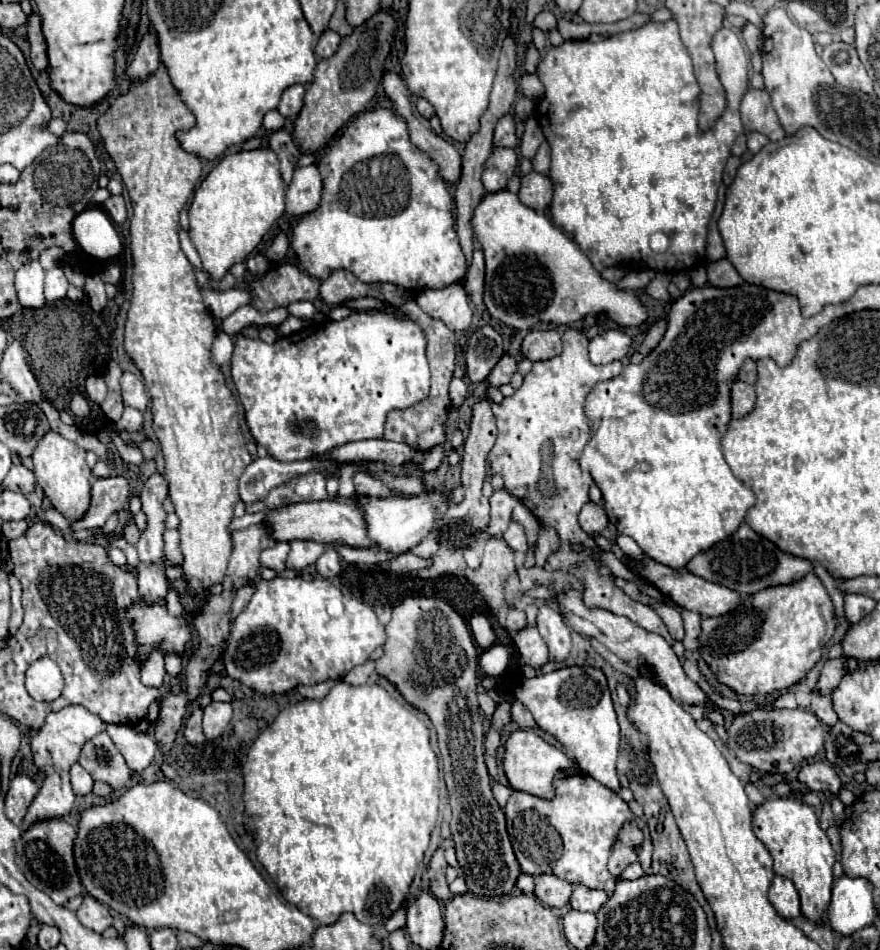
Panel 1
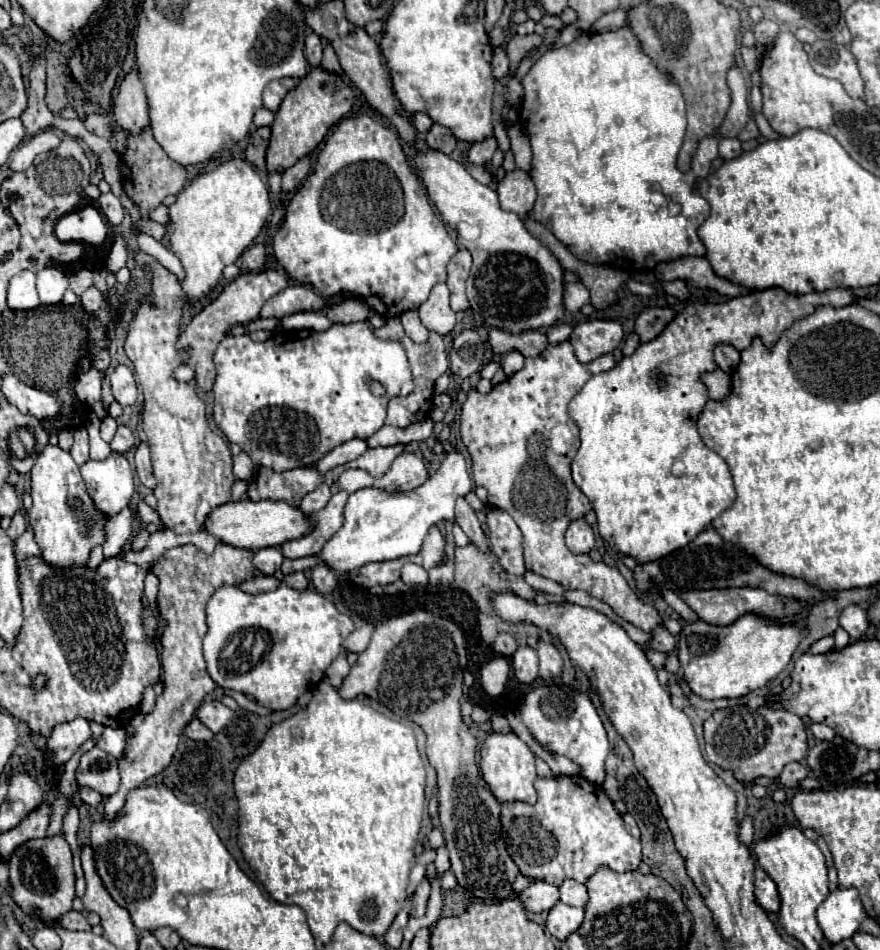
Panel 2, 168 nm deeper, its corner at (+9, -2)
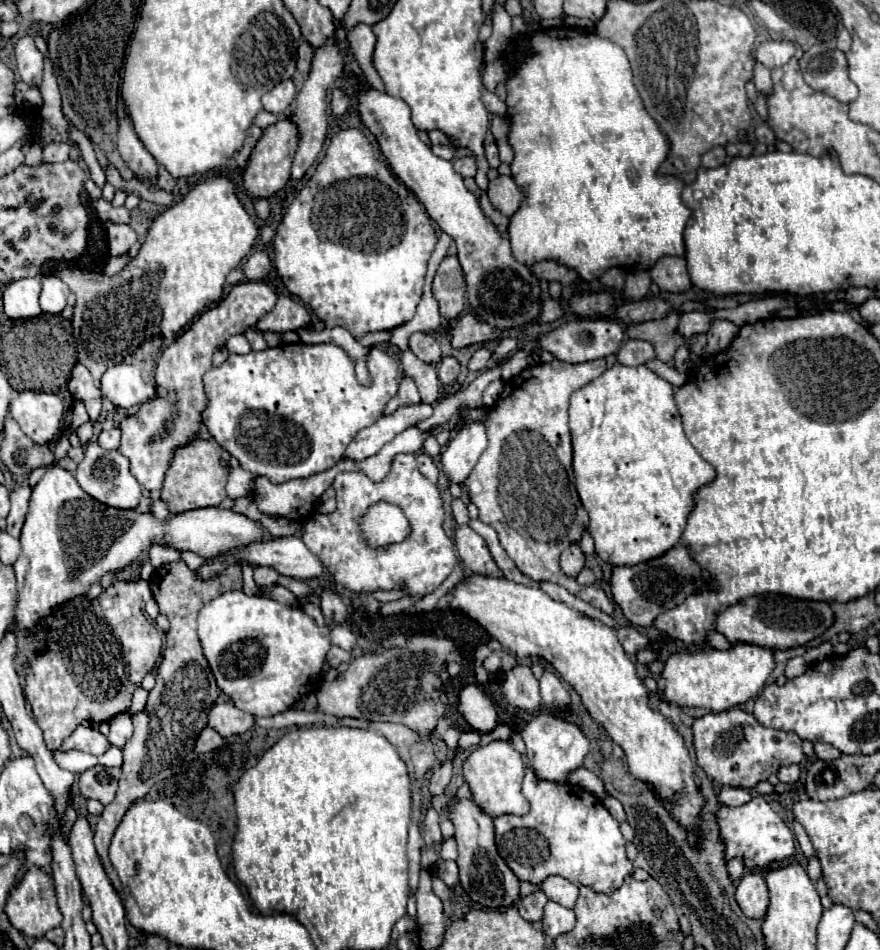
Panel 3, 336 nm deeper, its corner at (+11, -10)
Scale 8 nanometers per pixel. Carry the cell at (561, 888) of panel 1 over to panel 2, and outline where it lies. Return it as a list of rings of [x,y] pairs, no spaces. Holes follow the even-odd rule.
[[[534,880],[522,894],[520,894],[522,904],[526,906],[528,912],[548,912],[550,908],[556,906],[556,902],[560,900],[560,892],[558,886],[548,884],[544,880]]]

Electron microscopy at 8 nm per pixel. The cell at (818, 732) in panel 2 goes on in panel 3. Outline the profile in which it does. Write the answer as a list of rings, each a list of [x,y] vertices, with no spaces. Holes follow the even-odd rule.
[[[816,742],[816,744],[814,744],[814,750],[816,750],[816,756],[818,756],[820,760],[824,760],[824,762],[832,762],[832,760],[836,760],[836,758],[842,756],[840,750],[836,750],[836,748],[830,746],[830,744],[822,744],[822,742]]]

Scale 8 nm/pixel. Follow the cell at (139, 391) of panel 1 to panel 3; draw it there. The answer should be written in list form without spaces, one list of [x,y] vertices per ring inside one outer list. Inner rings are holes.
[[[116,364],[108,368],[100,378],[100,390],[106,400],[122,410],[130,410],[148,398],[148,384],[132,364]]]

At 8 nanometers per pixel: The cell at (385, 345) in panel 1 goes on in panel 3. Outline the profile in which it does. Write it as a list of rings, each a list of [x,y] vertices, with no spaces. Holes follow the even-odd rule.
[[[280,344],[276,348],[268,348],[268,350],[262,350],[262,352],[250,352],[250,354],[230,354],[228,360],[218,366],[218,368],[210,368],[206,374],[204,374],[204,390],[206,390],[206,396],[208,396],[208,406],[204,408],[202,412],[202,422],[206,424],[210,436],[224,448],[228,450],[234,458],[238,458],[240,466],[248,472],[252,472],[254,476],[268,476],[268,480],[272,484],[282,484],[286,480],[292,480],[292,478],[308,478],[316,472],[324,472],[328,468],[332,468],[332,464],[336,464],[338,460],[344,458],[344,450],[348,446],[348,442],[352,440],[352,436],[356,436],[358,430],[366,428],[368,424],[374,424],[382,414],[384,414],[384,406],[386,402],[398,392],[398,362],[386,354],[384,350],[380,348],[372,348],[372,354],[368,358],[368,372],[370,372],[370,378],[372,378],[372,384],[370,386],[362,386],[358,380],[356,380],[356,374],[354,374],[354,364],[352,360],[348,358],[348,354],[342,350],[342,348],[336,348],[334,344],[316,344],[316,346],[310,346],[310,344]]]

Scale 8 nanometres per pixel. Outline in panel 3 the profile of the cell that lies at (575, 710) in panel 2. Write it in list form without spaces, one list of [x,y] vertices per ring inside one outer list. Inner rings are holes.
[[[540,712],[530,724],[526,724],[526,728],[522,730],[522,740],[526,744],[526,758],[534,774],[542,780],[558,782],[558,784],[568,782],[570,772],[582,766],[584,756],[590,750],[588,738],[582,734],[582,730],[576,724],[560,720],[550,712]]]

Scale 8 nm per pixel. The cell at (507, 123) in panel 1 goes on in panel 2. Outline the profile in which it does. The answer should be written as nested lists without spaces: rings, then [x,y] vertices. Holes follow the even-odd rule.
[[[494,136],[482,140],[482,142],[474,142],[468,150],[468,160],[470,164],[488,164],[492,160],[492,154],[496,152],[498,142]]]

